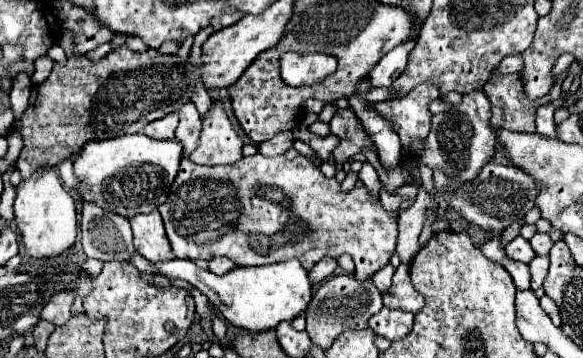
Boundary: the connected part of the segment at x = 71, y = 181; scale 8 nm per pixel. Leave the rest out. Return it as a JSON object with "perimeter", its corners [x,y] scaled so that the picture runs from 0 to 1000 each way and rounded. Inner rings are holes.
{"perimeter":[[[110,447],[101,458],[99,472],[110,514],[123,528],[132,528],[136,520],[136,503],[127,489],[125,453],[120,447]]]}

